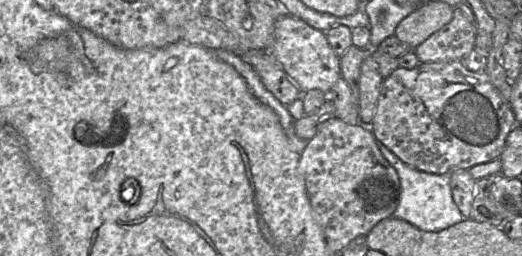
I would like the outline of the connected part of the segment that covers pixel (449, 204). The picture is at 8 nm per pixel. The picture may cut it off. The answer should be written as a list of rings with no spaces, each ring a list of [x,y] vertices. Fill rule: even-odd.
[[[378,140],[377,145],[400,179],[401,196],[394,217],[424,231],[441,231],[464,219],[452,197],[449,174],[435,174],[410,168]]]

